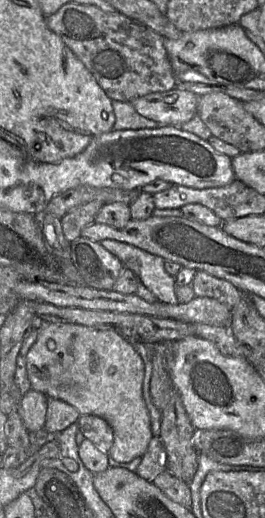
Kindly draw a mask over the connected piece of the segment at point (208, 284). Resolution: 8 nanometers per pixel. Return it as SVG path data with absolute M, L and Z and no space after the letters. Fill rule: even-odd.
M199 270L196 271L191 286L196 297L216 299L230 309L237 306L243 293L229 281Z

